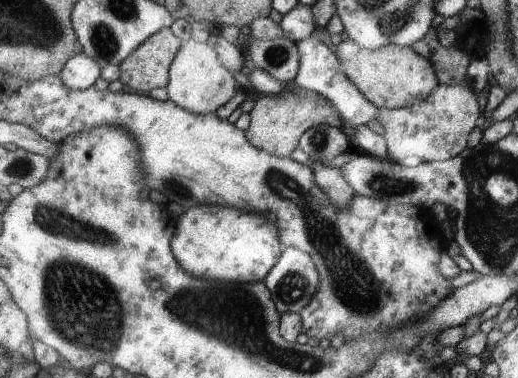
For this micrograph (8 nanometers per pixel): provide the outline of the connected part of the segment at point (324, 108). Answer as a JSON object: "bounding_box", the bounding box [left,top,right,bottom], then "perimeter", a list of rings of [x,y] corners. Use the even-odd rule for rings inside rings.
{"bounding_box":[245,83,343,158],"perimeter":[[[293,83],[284,87],[280,95],[257,95],[256,104],[250,113],[251,125],[245,132],[253,147],[268,151],[270,155],[290,158],[292,151],[299,148],[302,135],[318,125],[343,128],[343,116],[332,101],[324,95],[299,87]]]}

